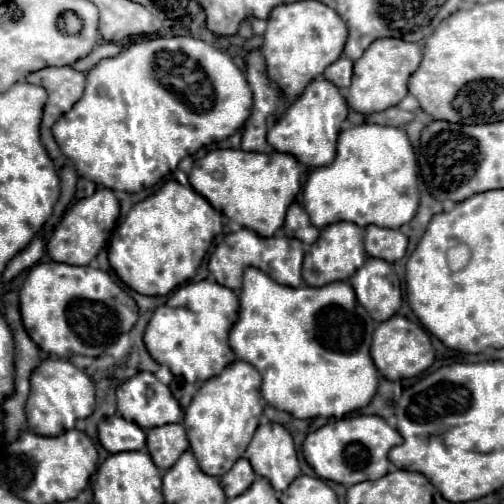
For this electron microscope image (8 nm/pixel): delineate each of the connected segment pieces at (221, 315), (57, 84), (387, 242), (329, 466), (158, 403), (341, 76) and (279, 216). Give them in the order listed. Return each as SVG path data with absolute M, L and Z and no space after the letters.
M200 280L180 286L170 294L164 306L156 308L146 326L144 344L148 354L158 364L168 366L174 376L182 376L188 382L204 382L236 360L228 346L228 332L236 320L238 296L226 286Z
M70 66L42 68L38 72L28 74L26 82L38 84L38 86L46 88L46 92L48 92L48 102L44 106L44 116L42 116L42 124L40 124L40 136L42 136L42 144L44 144L46 152L50 154L54 166L58 170L62 170L66 164L66 158L60 152L58 144L54 142L50 126L80 100L82 92L84 92L84 74L76 72Z
M368 226L366 238L364 238L366 254L372 258L382 258L386 262L396 262L406 254L408 238L400 230L392 228L380 228L380 226Z
M354 415L331 419L316 432L310 432L302 444L302 454L320 478L352 486L364 480L382 478L390 464L388 452L396 444L402 444L398 430L390 428L380 416Z
M138 372L134 378L126 380L116 390L116 398L118 398L118 412L122 414L122 418L136 422L140 428L164 426L164 424L170 424L170 422L182 422L184 420L184 412L178 406L178 402L174 400L170 388L166 384L162 384L150 372Z
M344 56L338 58L332 66L328 66L328 70L324 70L324 78L338 88L348 88L352 78L352 60Z
M216 149L197 159L188 174L192 188L202 194L218 212L254 230L260 236L274 236L284 224L286 210L301 190L300 166L290 154L260 154L241 149Z

